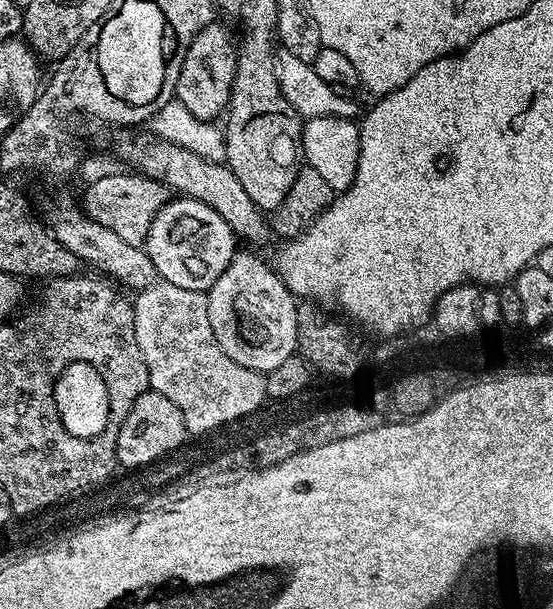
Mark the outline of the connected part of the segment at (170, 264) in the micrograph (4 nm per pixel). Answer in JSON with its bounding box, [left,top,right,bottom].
[144,198,236,293]

